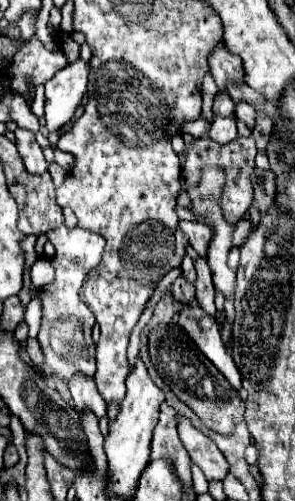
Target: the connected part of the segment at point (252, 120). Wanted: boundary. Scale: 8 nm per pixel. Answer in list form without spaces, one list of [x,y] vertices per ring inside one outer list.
[[[238,102],[236,104],[236,118],[242,120],[250,130],[256,126],[256,110],[248,102]]]

